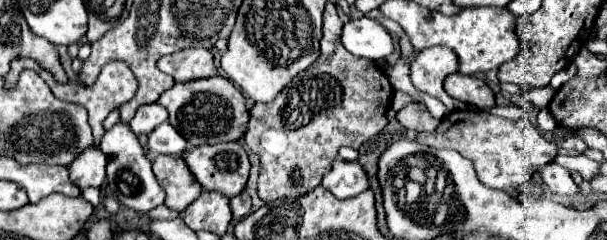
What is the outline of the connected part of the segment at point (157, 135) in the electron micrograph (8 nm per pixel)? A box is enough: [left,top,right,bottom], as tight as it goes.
[148,123,186,155]

